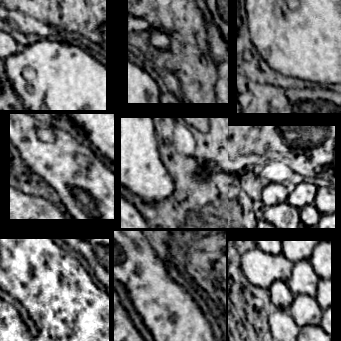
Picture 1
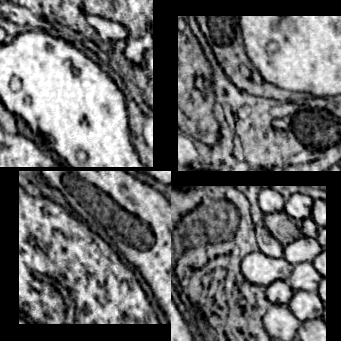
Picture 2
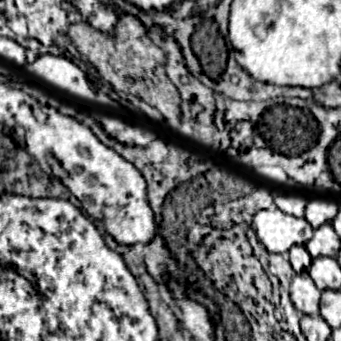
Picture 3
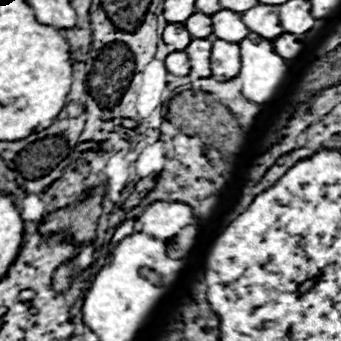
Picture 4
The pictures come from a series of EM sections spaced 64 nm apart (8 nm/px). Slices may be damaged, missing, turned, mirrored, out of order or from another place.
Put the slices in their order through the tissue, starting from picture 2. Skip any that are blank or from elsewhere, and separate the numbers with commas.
2, 1, 3, 4

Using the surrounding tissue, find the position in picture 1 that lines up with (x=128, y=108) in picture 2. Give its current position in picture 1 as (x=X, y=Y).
(x=162, y=97)

